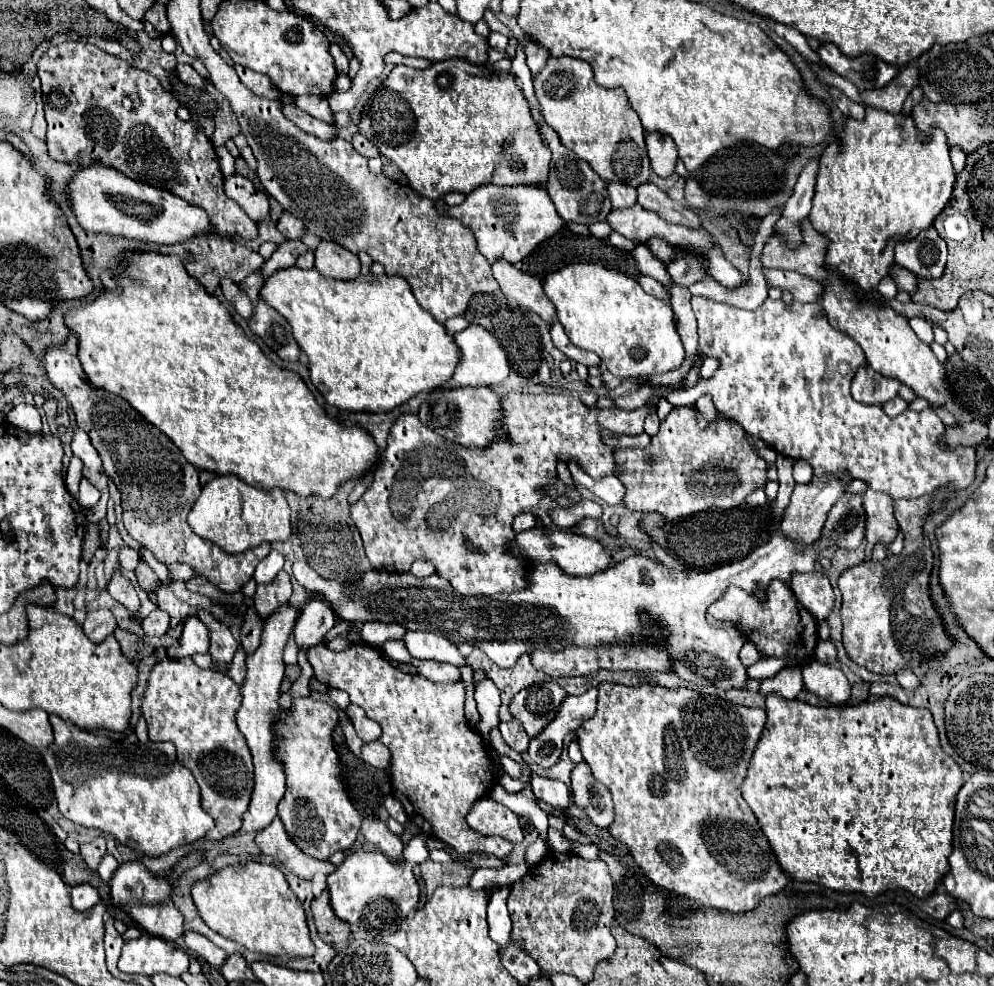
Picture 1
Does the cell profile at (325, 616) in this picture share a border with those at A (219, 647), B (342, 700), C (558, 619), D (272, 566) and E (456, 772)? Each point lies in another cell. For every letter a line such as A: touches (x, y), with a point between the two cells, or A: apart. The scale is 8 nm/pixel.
A: apart
B: apart
C: touches (330, 608)
D: apart
E: touches (315, 645)

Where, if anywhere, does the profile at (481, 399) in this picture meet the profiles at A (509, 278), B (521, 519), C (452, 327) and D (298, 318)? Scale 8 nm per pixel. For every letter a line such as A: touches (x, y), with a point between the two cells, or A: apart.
A: apart
B: apart
C: apart
D: touches (431, 391)

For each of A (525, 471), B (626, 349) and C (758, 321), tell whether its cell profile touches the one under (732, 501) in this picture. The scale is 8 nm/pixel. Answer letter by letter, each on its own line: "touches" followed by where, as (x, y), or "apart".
A: touches (616, 463)
B: apart
C: touches (735, 420)

